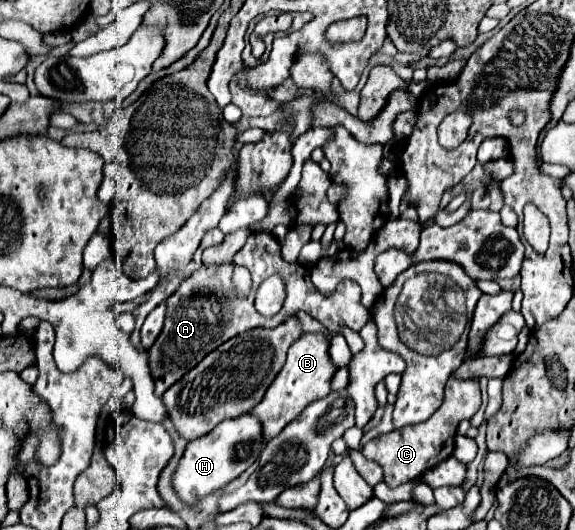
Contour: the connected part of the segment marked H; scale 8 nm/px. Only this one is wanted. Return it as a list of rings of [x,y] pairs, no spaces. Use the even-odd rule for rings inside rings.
[[[245,413],[231,421],[221,421],[211,433],[207,433],[207,437],[199,437],[187,443],[185,453],[171,479],[177,497],[193,505],[199,499],[211,495],[213,491],[223,489],[259,457],[261,445],[263,445],[261,423],[255,415]]]

